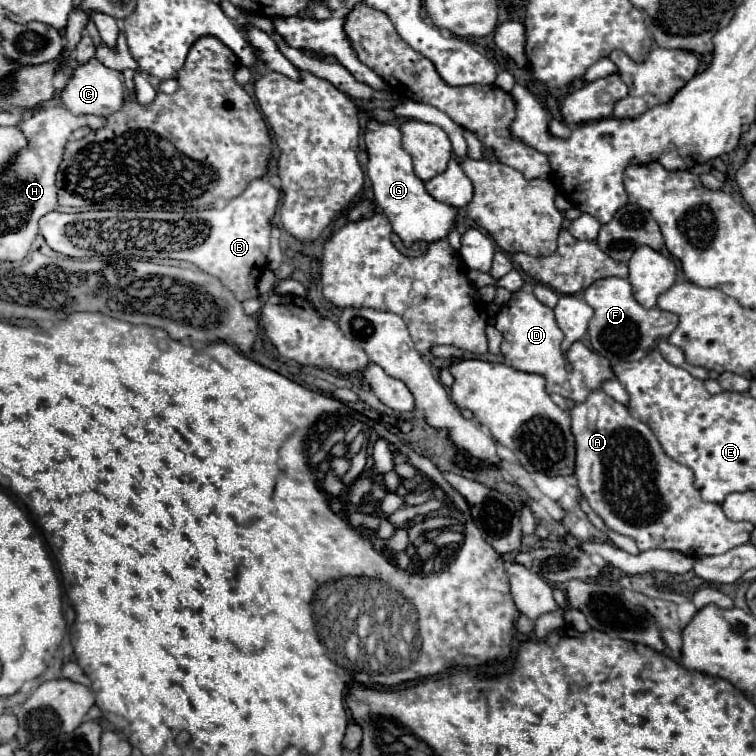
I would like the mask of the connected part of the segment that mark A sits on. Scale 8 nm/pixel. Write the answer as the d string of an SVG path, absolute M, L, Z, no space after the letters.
M591 391L585 403L579 403L571 409L571 431L577 443L577 463L575 463L575 477L583 497L587 499L589 507L603 519L607 529L633 537L641 551L647 549L673 549L681 551L689 557L709 557L721 555L731 547L745 545L751 539L751 531L755 529L753 523L735 523L725 517L719 503L705 503L695 489L695 475L689 467L679 465L665 451L649 425L641 423L639 419L631 417L627 407L605 395L603 391Z

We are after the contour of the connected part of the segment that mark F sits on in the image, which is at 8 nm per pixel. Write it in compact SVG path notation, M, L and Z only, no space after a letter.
M605 277L589 285L583 293L583 299L593 307L595 315L589 321L589 343L595 353L607 357L611 363L617 361L637 361L645 357L659 339L667 339L675 327L677 317L673 313L661 311L659 307L645 309L641 307L631 291L631 283L619 277Z

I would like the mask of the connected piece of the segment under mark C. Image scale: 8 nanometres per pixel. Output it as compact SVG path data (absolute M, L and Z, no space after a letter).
M91 59L85 65L79 65L71 77L71 81L67 83L67 87L61 93L63 105L73 113L73 115L97 115L97 117L109 117L111 113L119 111L123 107L123 95L125 95L125 87L123 87L123 77L119 71L105 67L101 61Z

